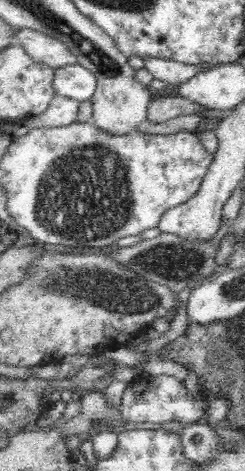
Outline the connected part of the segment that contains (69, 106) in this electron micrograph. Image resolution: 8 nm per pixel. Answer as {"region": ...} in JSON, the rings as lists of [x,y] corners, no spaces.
{"region":[[[56,95],[50,108],[42,115],[32,117],[26,127],[31,129],[38,127],[62,127],[79,121],[78,111],[80,102]]]}

